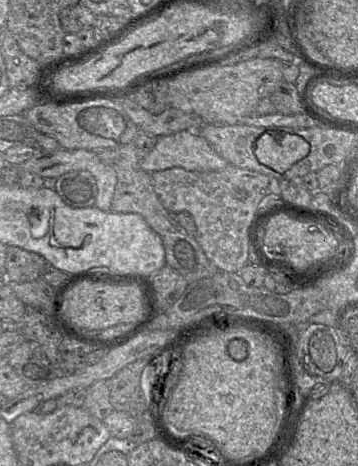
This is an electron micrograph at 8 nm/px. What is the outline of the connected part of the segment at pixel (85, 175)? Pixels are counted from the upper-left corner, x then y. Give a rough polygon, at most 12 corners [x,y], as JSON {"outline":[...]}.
{"outline":[[86,170],[59,176],[54,190],[71,207],[95,205],[96,180]]}

